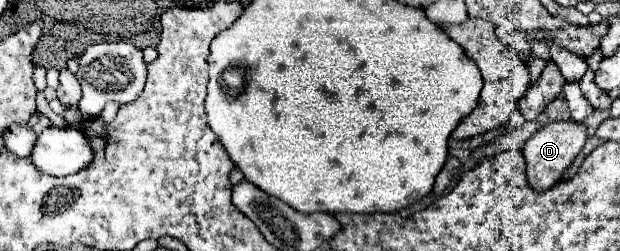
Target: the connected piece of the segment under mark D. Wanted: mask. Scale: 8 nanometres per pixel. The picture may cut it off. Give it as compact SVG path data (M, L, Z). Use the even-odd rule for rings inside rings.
M552 122L548 126L544 126L542 130L538 130L524 144L524 150L522 150L524 152L524 158L526 158L528 184L536 192L544 192L544 190L552 188L556 182L560 182L562 180L562 174L570 168L570 164L574 162L574 158L582 150L586 138L588 138L586 126L582 126L578 122Z

